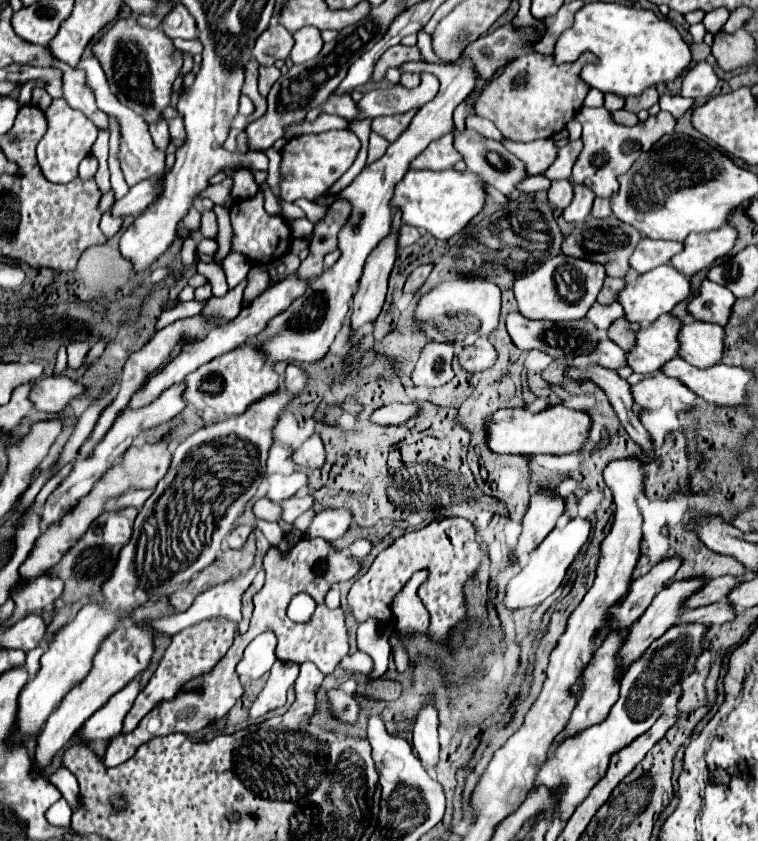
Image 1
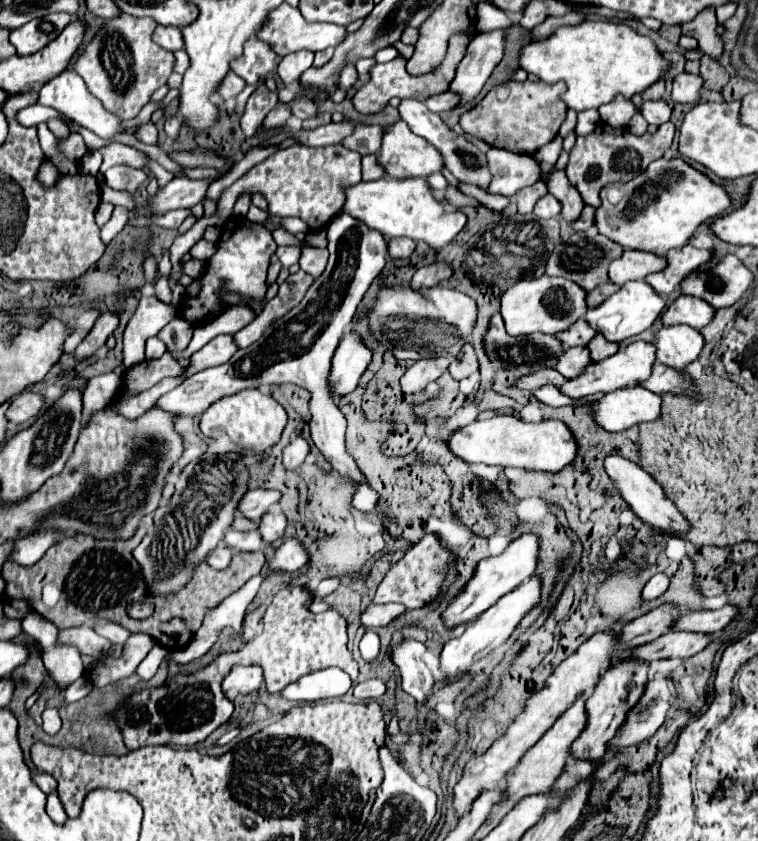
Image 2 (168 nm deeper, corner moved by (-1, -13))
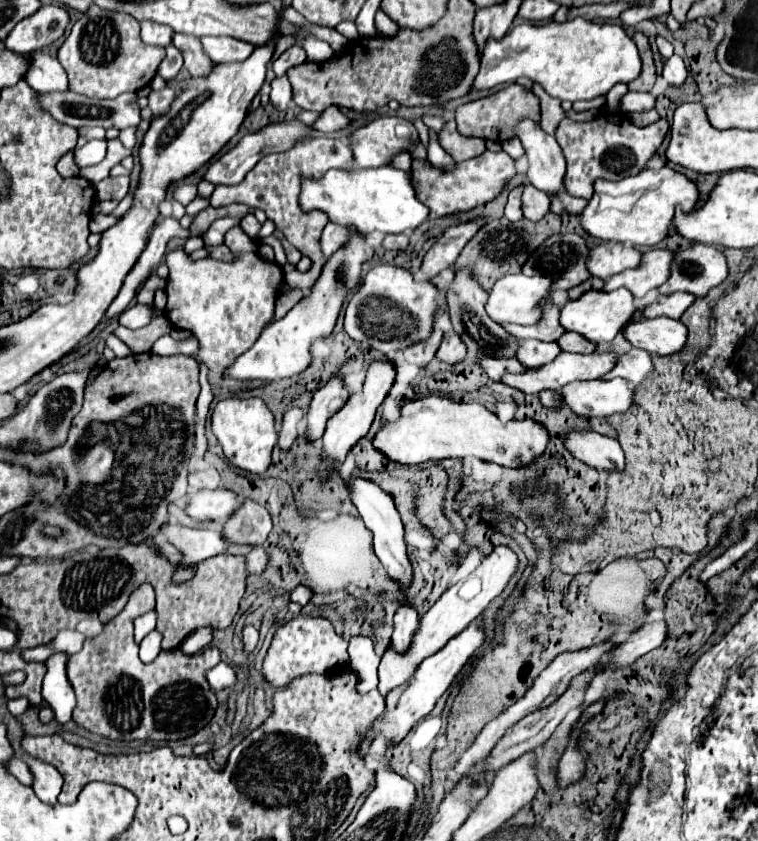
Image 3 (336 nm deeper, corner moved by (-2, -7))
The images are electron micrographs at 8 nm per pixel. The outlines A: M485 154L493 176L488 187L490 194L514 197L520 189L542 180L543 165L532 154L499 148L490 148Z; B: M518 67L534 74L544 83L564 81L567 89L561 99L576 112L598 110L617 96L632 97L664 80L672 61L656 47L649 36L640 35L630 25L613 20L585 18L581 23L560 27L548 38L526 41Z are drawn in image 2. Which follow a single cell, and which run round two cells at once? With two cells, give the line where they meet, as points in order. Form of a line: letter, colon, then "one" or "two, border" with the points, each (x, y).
A: one
B: one

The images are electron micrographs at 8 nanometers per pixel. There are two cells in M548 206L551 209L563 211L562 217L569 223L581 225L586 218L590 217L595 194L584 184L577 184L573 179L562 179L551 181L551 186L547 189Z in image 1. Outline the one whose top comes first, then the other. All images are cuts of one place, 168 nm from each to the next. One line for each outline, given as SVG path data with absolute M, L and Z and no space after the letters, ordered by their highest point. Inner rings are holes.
M569 179L551 181L551 186L547 189L548 206L551 209L563 211L572 200L572 187Z
M569 179L572 187L572 200L567 208L563 209L562 217L569 223L581 225L586 218L590 217L595 194L584 184L577 184Z

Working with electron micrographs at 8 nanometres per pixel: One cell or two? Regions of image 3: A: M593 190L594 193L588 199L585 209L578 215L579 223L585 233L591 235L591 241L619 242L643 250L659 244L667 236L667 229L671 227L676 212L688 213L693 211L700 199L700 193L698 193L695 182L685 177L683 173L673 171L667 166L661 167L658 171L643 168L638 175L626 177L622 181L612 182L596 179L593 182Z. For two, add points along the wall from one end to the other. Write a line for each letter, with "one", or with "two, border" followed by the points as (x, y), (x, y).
A: one

